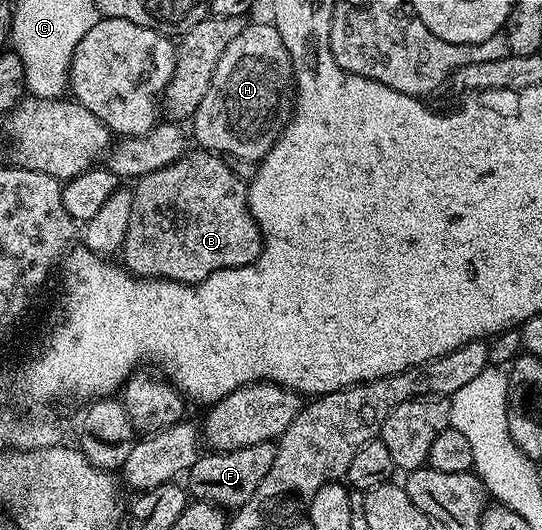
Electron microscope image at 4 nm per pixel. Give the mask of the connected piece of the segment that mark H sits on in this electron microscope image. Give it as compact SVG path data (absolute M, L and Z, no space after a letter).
M271 22L246 23L245 29L231 41L227 50L223 50L223 58L219 58L219 66L215 66L215 74L211 74L211 86L207 86L207 94L203 94L203 102L199 102L191 121L192 139L194 136L204 151L225 158L234 156L237 160L259 162L269 153L271 146L275 146L288 124L294 92L293 67L279 30Z

